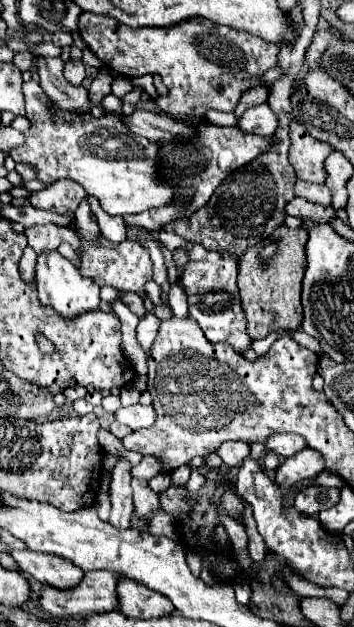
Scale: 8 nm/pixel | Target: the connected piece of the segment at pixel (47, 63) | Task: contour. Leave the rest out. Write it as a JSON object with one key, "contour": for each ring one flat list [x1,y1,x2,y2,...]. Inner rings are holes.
{"contour":[[39,56,37,62,37,74,39,74,39,86,45,94,63,94,69,86,69,82,63,78,63,60,61,58,45,58]]}

